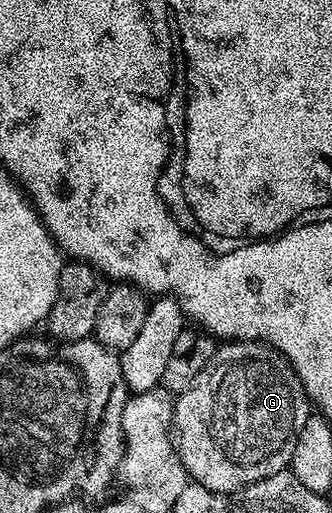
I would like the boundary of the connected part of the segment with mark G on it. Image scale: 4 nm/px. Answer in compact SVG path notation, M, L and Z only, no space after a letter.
M257 340L225 342L199 378L176 397L173 406L175 447L192 483L212 492L238 492L256 480L271 478L271 474L290 467L296 440L310 413L311 401L282 352Z

